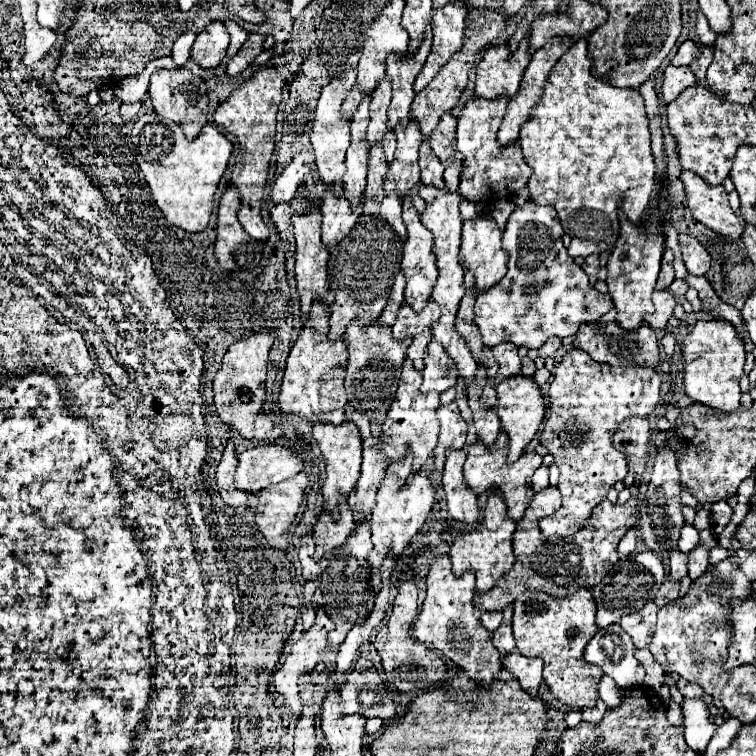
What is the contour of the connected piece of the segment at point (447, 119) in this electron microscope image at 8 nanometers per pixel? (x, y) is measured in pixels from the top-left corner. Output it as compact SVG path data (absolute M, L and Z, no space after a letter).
M446 112L434 132L428 136L428 144L432 152L438 156L438 160L444 166L444 184L450 192L458 190L460 184L460 172L462 172L462 156L456 150L456 118Z

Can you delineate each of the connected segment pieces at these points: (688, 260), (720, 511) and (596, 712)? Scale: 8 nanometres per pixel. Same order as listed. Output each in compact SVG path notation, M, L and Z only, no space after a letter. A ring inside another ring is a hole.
M678 234L678 244L688 274L706 274L710 268L710 254L706 248L690 234Z
M719 500L712 504L712 510L710 510L710 522L712 522L712 530L716 536L720 536L723 529L729 523L733 514L733 508L731 508L725 500Z
M598 700L598 704L596 704L594 708L584 708L584 710L582 710L582 720L596 724L596 722L602 720L604 712L606 712L606 704L604 704L602 700Z

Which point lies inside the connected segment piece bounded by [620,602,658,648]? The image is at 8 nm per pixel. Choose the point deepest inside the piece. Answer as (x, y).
(640, 626)

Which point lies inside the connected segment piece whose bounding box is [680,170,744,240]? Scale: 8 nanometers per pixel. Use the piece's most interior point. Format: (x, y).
(709, 204)

